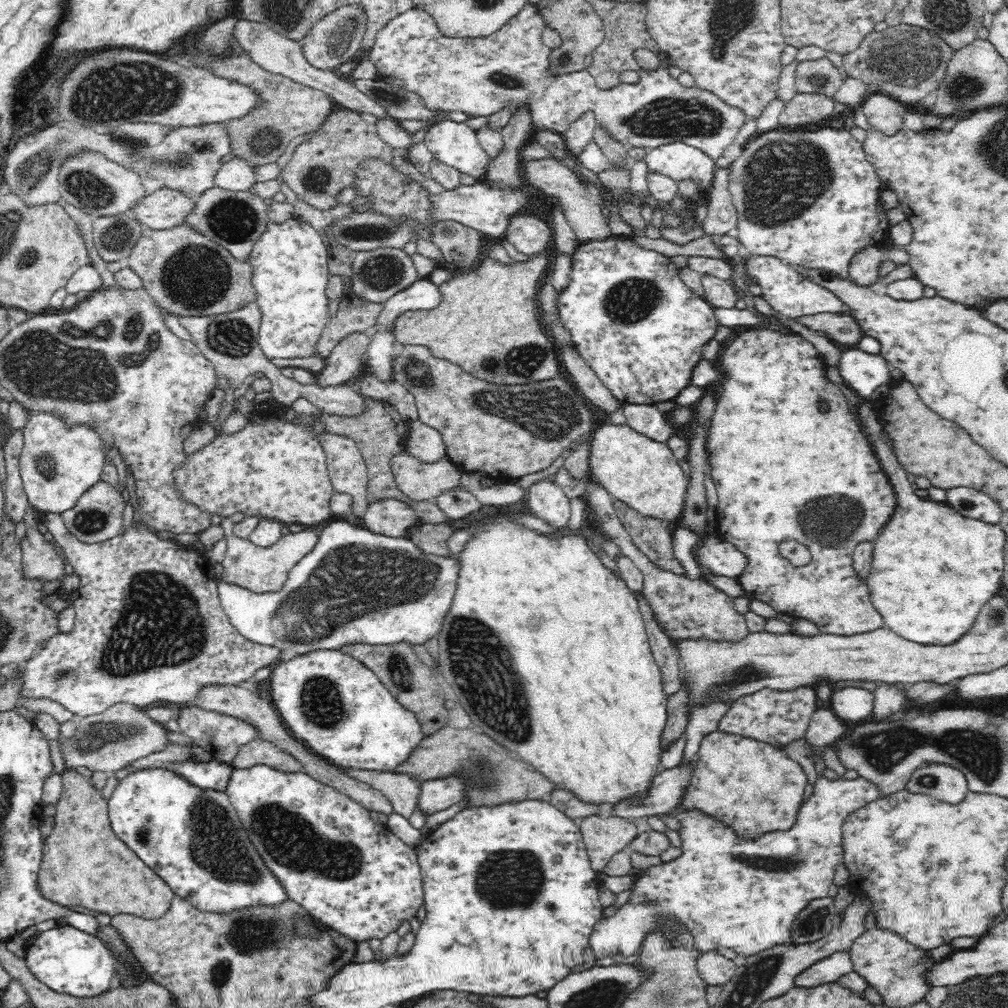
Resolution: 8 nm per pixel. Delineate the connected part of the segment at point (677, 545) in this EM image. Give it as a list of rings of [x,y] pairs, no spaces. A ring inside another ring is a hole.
[[[678,520],[678,526],[671,535],[671,549],[673,557],[684,567],[685,575],[690,577],[690,580],[701,578],[701,568],[693,559],[692,550],[703,542],[700,537],[700,531],[690,527],[690,525],[682,525]]]

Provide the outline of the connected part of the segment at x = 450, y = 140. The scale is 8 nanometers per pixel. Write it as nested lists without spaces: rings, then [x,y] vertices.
[[[450,119],[436,122],[426,132],[423,142],[438,161],[474,179],[480,180],[483,176],[489,157],[468,124]]]

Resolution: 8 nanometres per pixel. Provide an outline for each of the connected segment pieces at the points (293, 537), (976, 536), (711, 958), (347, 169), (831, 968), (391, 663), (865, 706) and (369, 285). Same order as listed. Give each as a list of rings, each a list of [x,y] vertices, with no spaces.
[[[224,518],[220,522],[226,538],[224,565],[224,578],[231,583],[248,587],[260,598],[264,593],[276,593],[282,590],[286,580],[290,576],[290,570],[306,556],[310,554],[318,544],[319,532],[310,528],[296,533],[282,536],[276,544],[269,547],[256,546],[249,538],[240,538],[234,535],[234,521],[232,518]]]
[[[872,436],[872,440],[876,440],[878,458],[882,460],[882,466],[896,490],[897,507],[892,520],[886,524],[886,530],[882,530],[882,536],[874,542],[874,562],[866,580],[870,600],[880,612],[884,626],[898,636],[919,645],[949,645],[970,630],[980,606],[998,590],[998,576],[1002,584],[1005,543],[1003,530],[999,524],[964,518],[944,504],[938,504],[929,498],[922,500],[920,496],[916,496],[908,484],[910,480],[906,472],[888,452],[890,448],[878,436]]]
[[[712,950],[697,958],[696,972],[708,986],[724,986],[737,971],[737,966],[732,961]]]
[[[344,109],[331,113],[313,133],[309,140],[296,148],[293,158],[281,170],[280,177],[302,202],[318,210],[336,208],[340,204],[338,196],[358,182],[358,170],[367,161],[390,164],[393,160],[393,149],[378,137],[375,125],[367,124],[356,111]]]
[[[847,951],[837,952],[803,970],[794,979],[793,986],[806,989],[816,988],[822,984],[837,982],[841,976],[852,971]]]
[[[407,642],[382,645],[346,644],[339,651],[369,667],[402,705],[417,714],[422,723],[423,734],[428,736],[447,726],[448,711],[443,705],[442,691],[434,683],[430,668],[412,656],[411,646]]]
[[[848,686],[832,693],[832,710],[848,722],[865,722],[874,710],[873,692],[862,687]]]
[[[377,249],[371,252],[354,253],[351,261],[350,276],[352,294],[368,302],[383,304],[393,294],[408,288],[419,279],[410,257],[410,249]]]

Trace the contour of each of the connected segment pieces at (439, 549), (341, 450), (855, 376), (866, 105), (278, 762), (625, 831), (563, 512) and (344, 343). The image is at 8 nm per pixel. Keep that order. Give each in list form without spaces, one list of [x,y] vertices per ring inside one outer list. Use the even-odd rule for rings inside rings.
[[[418,523],[410,528],[408,538],[415,543],[426,554],[437,554],[443,556],[452,556],[445,547],[445,542],[450,533],[453,533],[454,526],[449,523],[442,524],[423,524]]]
[[[326,434],[321,439],[330,480],[336,493],[352,495],[352,514],[361,519],[367,511],[367,466],[357,444],[350,438]]]
[[[857,348],[841,352],[836,367],[845,384],[864,401],[869,400],[880,386],[892,387],[902,383],[900,379],[894,378],[892,367],[881,354],[866,354]]]
[[[872,88],[864,95],[859,107],[868,124],[887,136],[896,134],[904,127],[902,113],[905,106],[892,96],[884,95]]]
[[[259,736],[242,746],[231,764],[232,767],[241,769],[256,765],[271,766],[283,773],[301,770],[299,762],[293,756]]]
[[[590,815],[580,819],[578,826],[591,868],[599,875],[602,875],[614,854],[626,850],[627,844],[638,836],[638,826],[634,822],[616,816],[600,818]]]
[[[546,477],[534,482],[525,495],[534,516],[556,526],[566,526],[570,520],[570,499],[554,479]]]
[[[354,331],[340,339],[324,358],[325,367],[316,375],[318,385],[352,384],[364,368],[364,354],[370,332]]]

